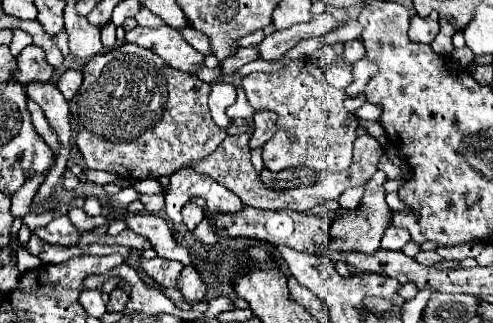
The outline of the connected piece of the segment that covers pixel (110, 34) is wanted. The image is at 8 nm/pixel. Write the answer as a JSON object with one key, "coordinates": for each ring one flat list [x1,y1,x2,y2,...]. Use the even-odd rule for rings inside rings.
{"coordinates":[[106,23,100,31,102,31,102,43,104,43,104,47,110,49,114,45,114,41,116,41,116,27,112,23]]}

